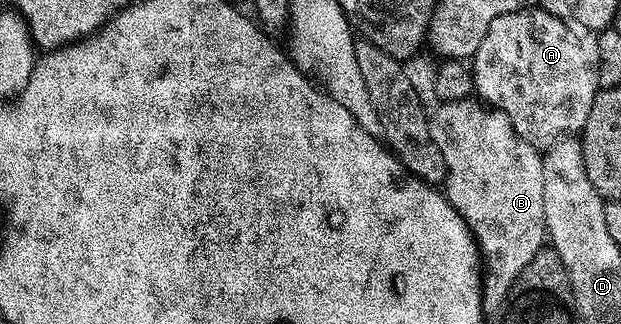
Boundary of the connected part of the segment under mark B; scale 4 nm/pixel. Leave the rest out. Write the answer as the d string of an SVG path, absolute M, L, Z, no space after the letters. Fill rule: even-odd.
M478 99L465 101L446 101L438 106L436 113L430 114L433 143L443 152L447 180L445 196L447 202L458 211L471 228L471 234L479 245L482 264L486 276L491 276L495 285L488 284L485 289L488 298L502 298L504 287L512 283L529 267L529 259L544 248L547 228L545 227L545 171L543 153L534 145L513 131L509 119L500 109L494 108Z

